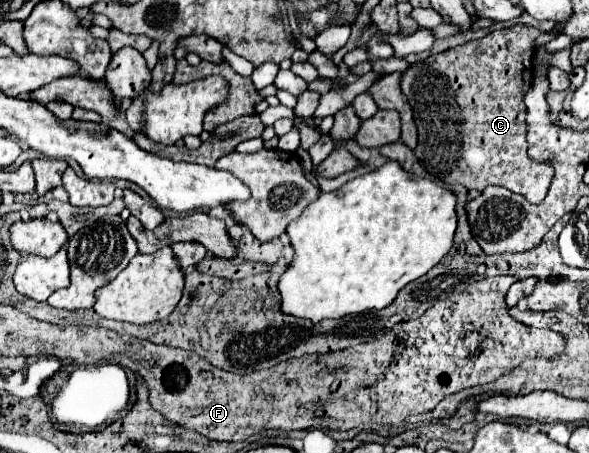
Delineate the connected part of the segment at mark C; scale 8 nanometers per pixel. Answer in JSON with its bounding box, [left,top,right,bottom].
[402,25,552,203]

